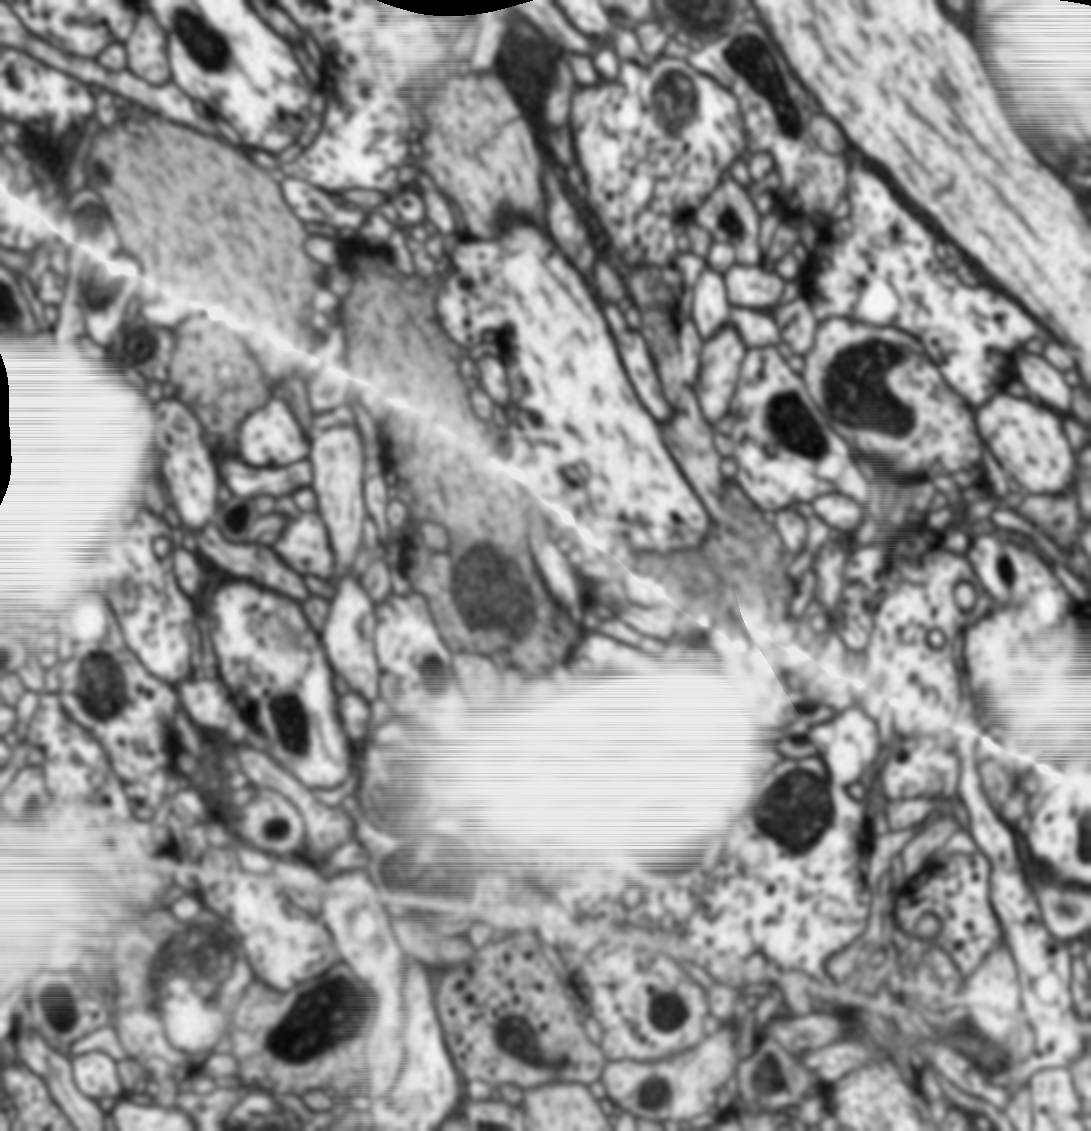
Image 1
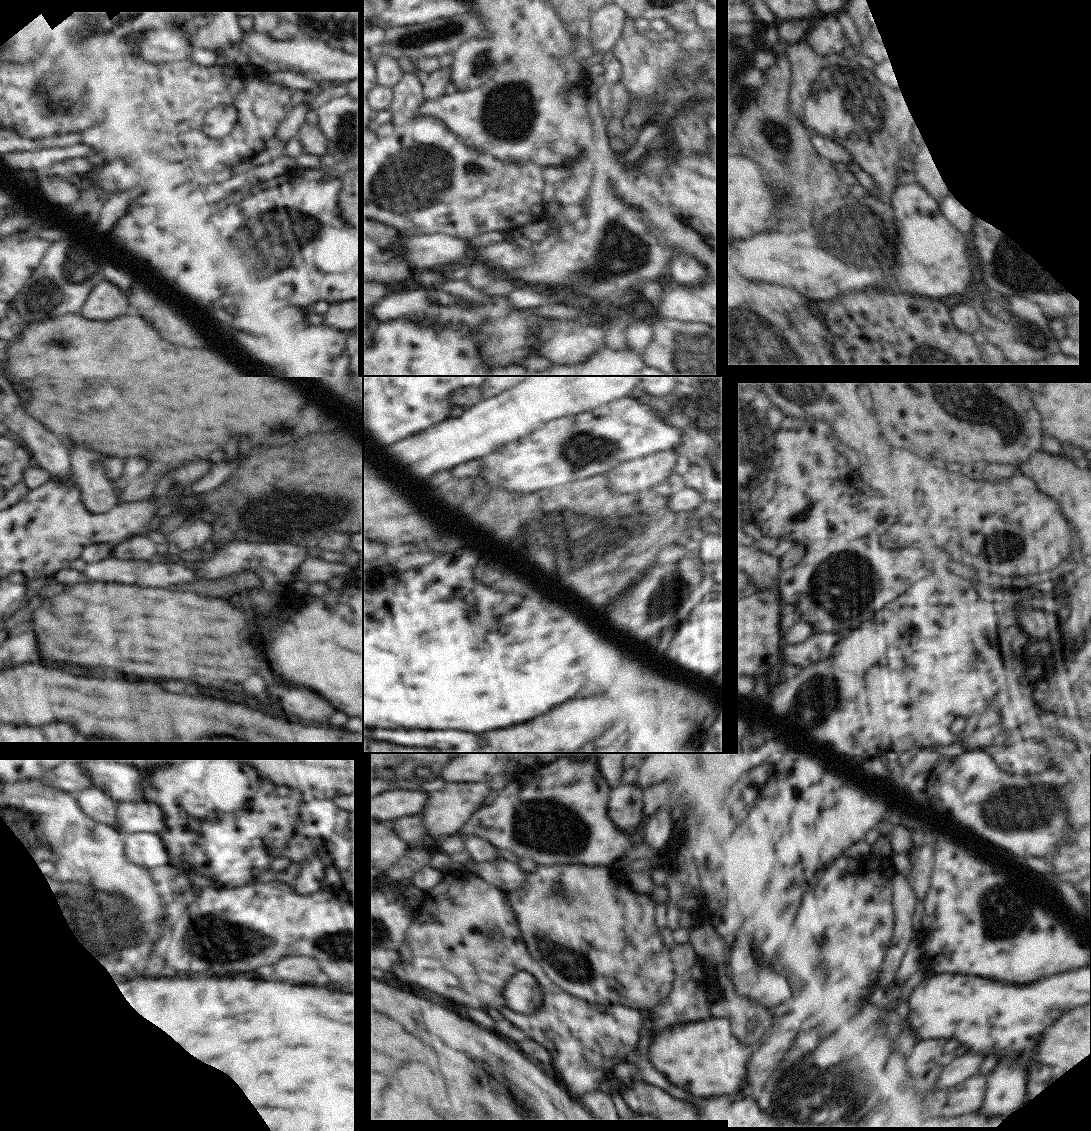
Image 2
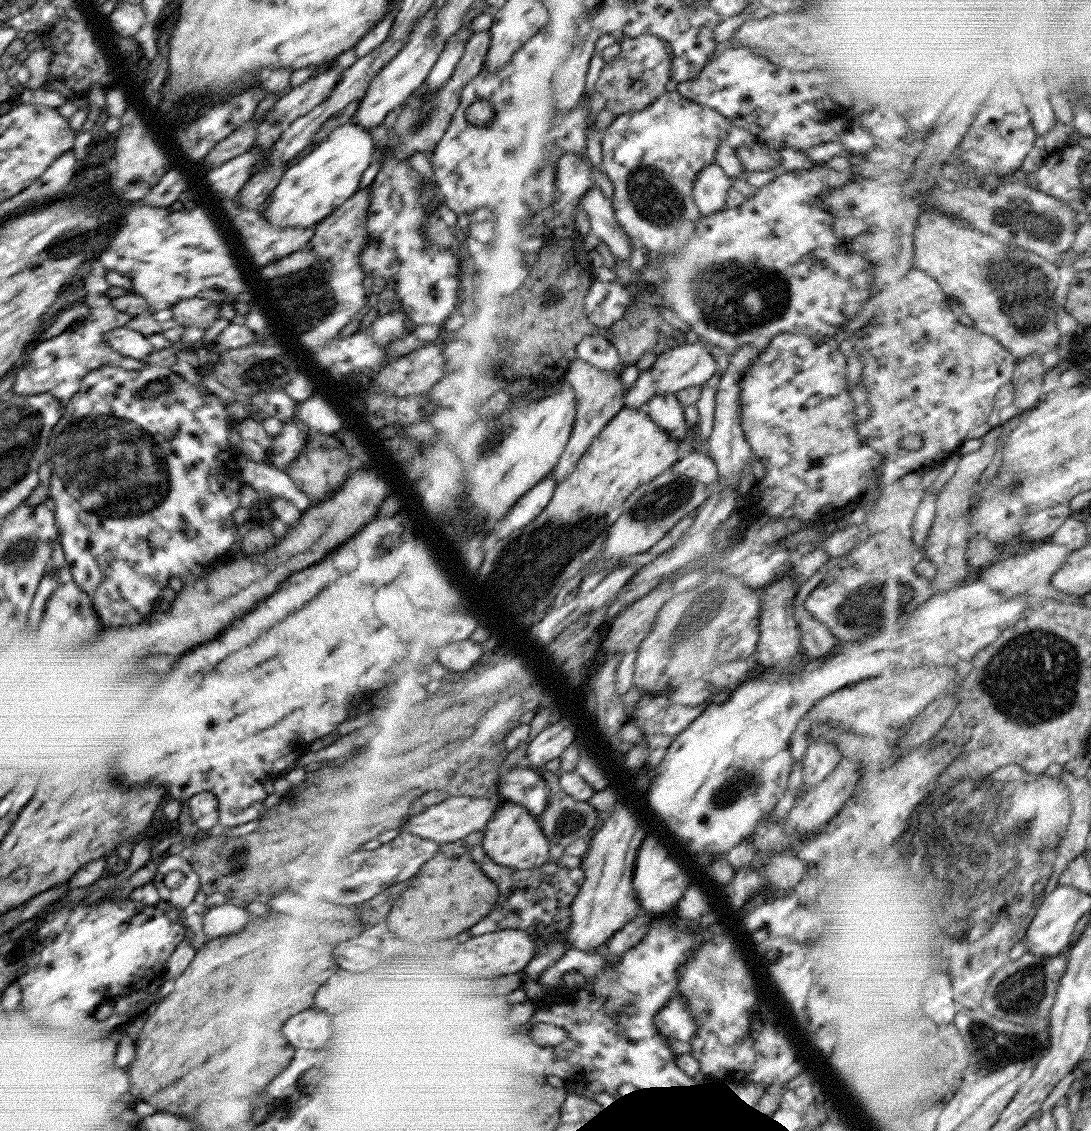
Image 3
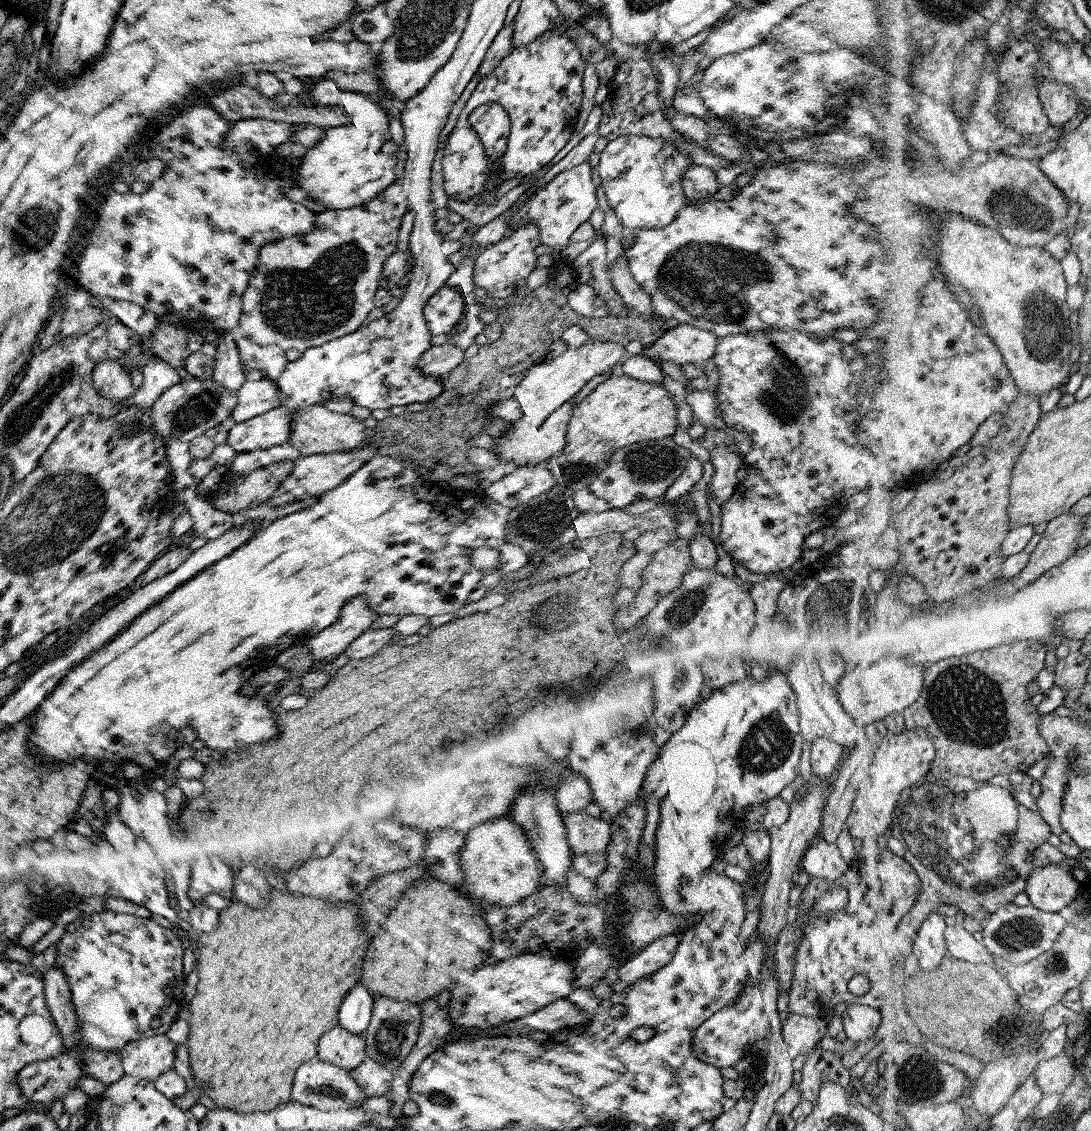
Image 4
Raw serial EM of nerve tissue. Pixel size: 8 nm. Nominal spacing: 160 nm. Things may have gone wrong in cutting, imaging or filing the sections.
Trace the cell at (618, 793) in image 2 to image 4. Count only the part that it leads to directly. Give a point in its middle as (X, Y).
(445, 307)

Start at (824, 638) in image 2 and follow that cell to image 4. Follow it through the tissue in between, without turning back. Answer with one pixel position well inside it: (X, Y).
(688, 346)

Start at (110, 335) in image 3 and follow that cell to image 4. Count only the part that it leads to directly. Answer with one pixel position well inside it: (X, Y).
(109, 378)

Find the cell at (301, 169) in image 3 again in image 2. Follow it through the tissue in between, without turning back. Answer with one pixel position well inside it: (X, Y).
(707, 1058)

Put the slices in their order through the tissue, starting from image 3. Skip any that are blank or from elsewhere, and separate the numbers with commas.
3, 4, 1, 2

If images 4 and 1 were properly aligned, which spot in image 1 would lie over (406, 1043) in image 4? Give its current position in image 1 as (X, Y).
(147, 363)

